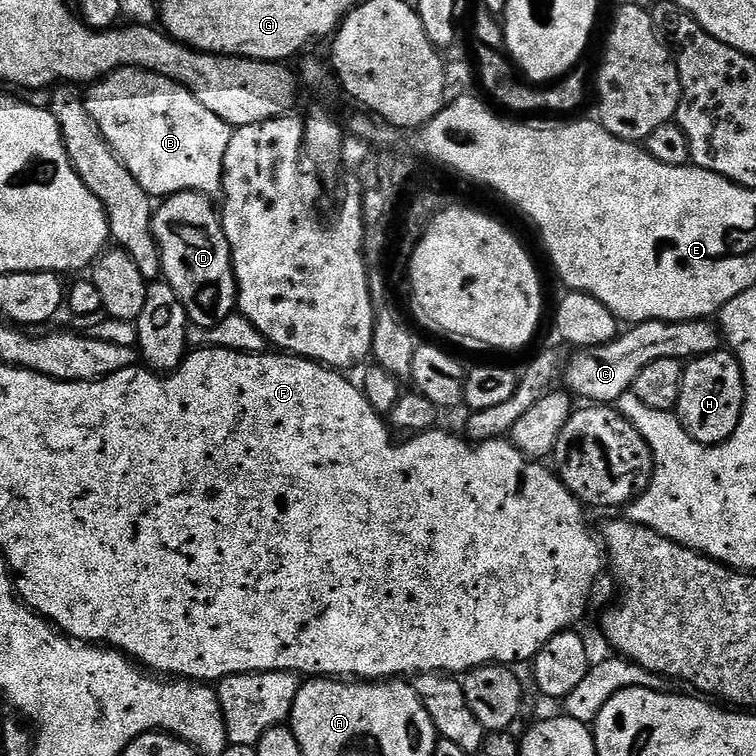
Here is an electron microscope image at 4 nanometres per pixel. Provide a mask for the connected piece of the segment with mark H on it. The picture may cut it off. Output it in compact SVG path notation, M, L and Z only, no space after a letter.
M731 350L711 352L705 356L697 356L695 360L687 361L682 378L682 390L678 398L675 415L680 417L680 425L700 444L709 446L720 444L734 434L744 409L744 375L738 358Z

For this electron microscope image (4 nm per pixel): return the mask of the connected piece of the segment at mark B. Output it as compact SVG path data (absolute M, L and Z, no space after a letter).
M119 68L87 89L86 103L90 118L94 118L100 133L115 150L116 157L123 162L126 170L130 170L130 174L134 174L138 186L142 186L149 196L167 198L179 192L200 192L209 198L221 195L226 146L230 146L233 129L222 122L218 114L210 114L210 110L206 110L206 106L202 106L190 90L170 78L162 78L141 68Z

